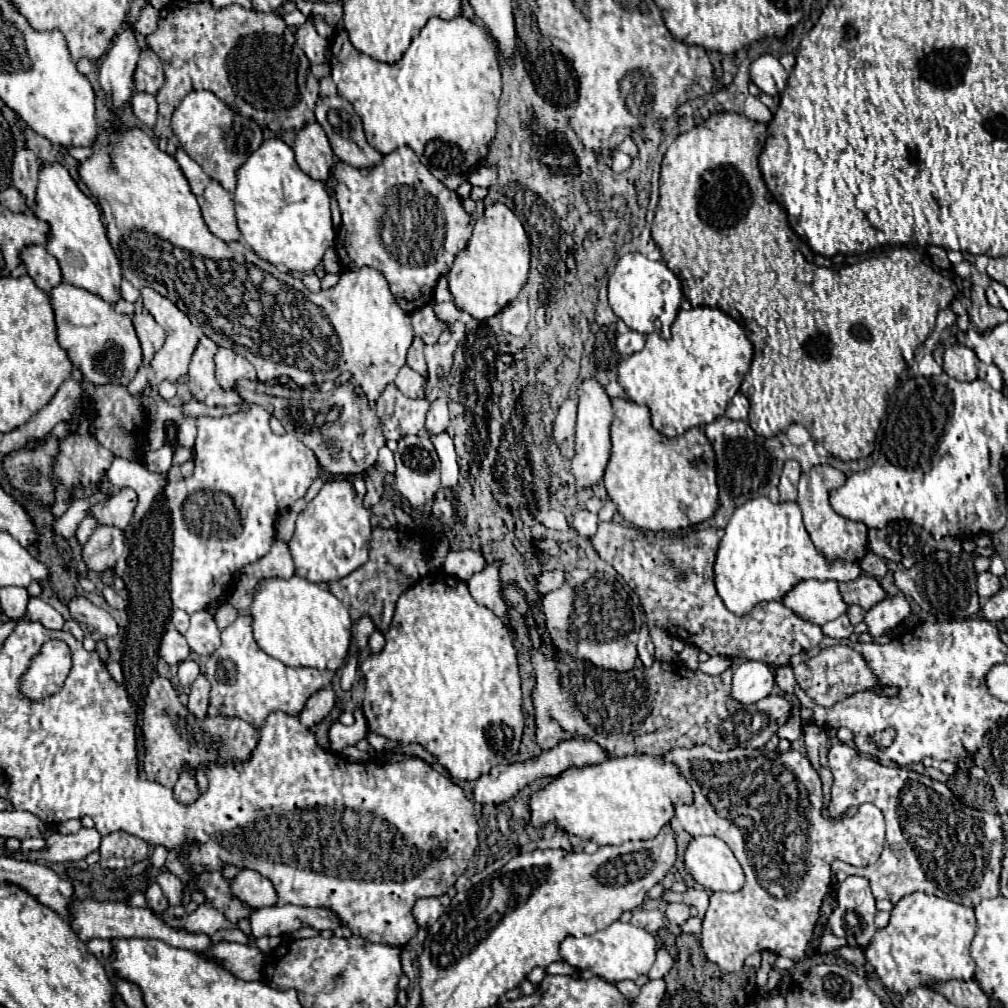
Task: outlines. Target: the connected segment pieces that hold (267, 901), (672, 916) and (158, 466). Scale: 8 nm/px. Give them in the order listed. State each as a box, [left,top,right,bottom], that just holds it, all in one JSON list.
[[231,871,277,909],[665,903,689,923],[145,445,173,473]]

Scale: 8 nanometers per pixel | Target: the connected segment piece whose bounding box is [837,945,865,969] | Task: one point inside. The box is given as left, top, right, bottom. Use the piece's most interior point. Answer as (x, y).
(852, 955)

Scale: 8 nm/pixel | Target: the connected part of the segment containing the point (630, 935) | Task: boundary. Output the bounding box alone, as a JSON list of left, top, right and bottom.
[559,921,657,983]

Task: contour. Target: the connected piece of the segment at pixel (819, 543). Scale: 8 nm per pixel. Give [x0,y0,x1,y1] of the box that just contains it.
[797,465,867,563]

